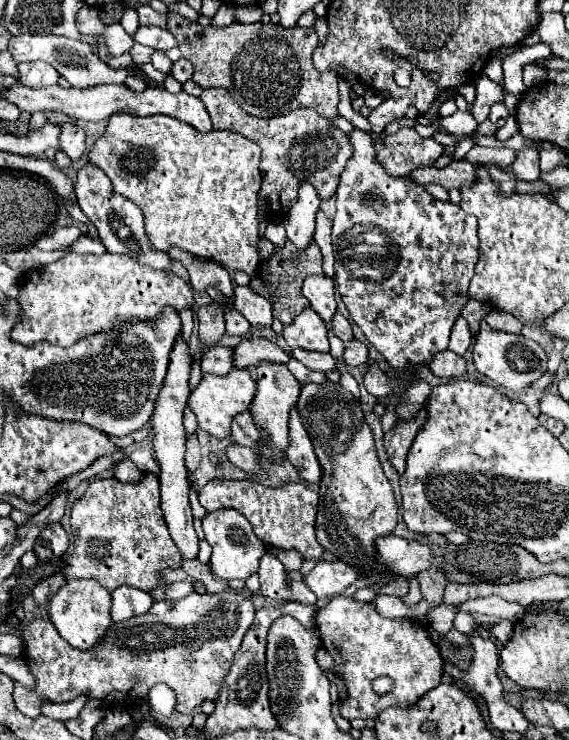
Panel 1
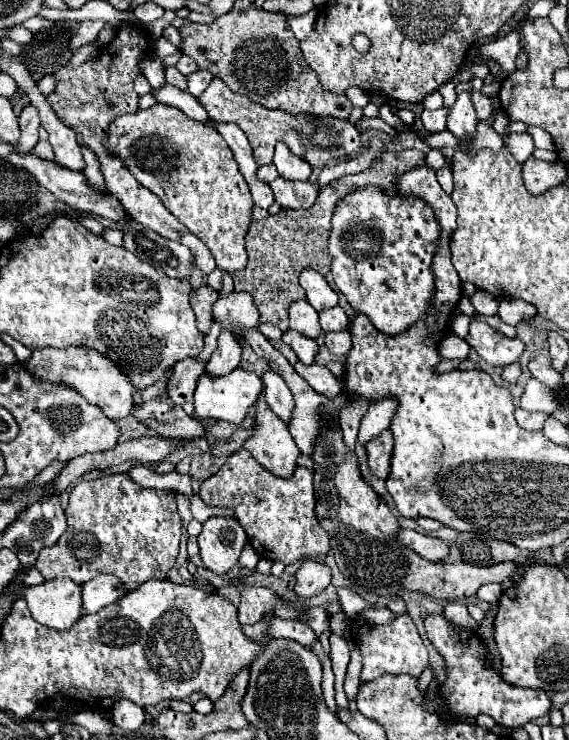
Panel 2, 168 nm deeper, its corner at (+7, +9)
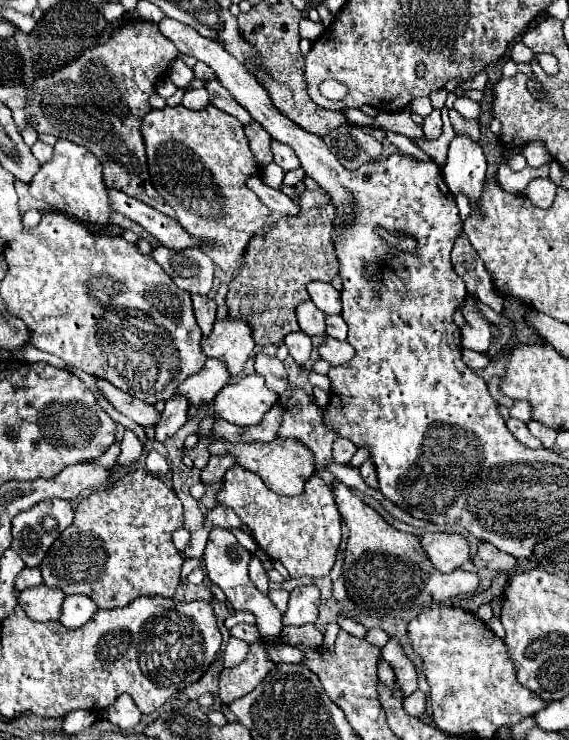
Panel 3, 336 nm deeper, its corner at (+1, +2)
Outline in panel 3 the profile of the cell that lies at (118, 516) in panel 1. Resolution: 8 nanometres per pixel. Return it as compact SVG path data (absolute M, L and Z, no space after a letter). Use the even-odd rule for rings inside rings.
M134 470L106 490L96 490L80 502L74 522L60 534L60 538L46 552L40 562L44 584L60 588L64 594L90 596L98 608L128 606L140 596L172 598L180 584L182 558L172 544L172 532L182 526L182 504L172 488L148 470Z

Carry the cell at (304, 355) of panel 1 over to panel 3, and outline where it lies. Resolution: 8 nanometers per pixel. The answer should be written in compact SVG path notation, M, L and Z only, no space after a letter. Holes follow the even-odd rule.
M292 332L288 336L284 336L282 340L288 350L290 350L290 356L296 360L296 364L306 364L308 358L310 358L310 350L312 350L312 340L308 334L304 332Z

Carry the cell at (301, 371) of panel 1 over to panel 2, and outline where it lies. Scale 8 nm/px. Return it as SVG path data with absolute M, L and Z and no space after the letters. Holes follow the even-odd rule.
M298 361L298 363L294 365L294 369L296 369L296 373L298 373L300 377L304 377L304 379L310 383L310 387L312 387L314 391L318 391L318 393L322 393L322 395L334 397L336 393L342 391L340 385L336 383L336 377L334 377L326 367L322 367L322 365L302 365L302 363Z

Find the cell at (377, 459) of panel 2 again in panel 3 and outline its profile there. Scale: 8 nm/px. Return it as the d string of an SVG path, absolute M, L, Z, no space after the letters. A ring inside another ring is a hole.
M366 460L366 462L362 462L358 470L360 470L360 476L364 478L364 482L366 482L368 486L372 486L372 488L378 488L378 478L376 478L376 468L374 468L372 460Z

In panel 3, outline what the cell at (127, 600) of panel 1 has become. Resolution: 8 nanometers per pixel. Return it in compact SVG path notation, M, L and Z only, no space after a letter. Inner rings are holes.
M66 596L58 622L66 628L80 628L94 616L96 610L96 604L88 596Z

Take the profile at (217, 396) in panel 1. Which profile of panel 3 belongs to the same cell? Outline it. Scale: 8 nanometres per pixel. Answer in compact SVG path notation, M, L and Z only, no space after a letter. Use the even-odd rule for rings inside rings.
M242 376L216 394L214 414L238 426L254 426L262 422L276 400L278 396L266 386L264 376Z

